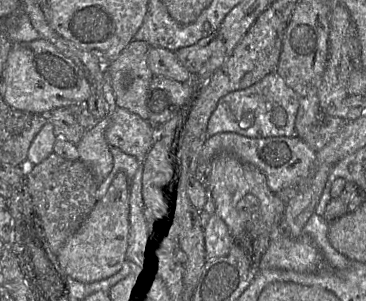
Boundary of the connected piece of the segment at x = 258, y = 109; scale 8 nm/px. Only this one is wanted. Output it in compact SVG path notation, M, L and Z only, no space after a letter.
M273 72L246 89L222 97L209 119L207 135L212 137L222 132L235 132L250 138L295 136L298 108L296 93L278 73Z

